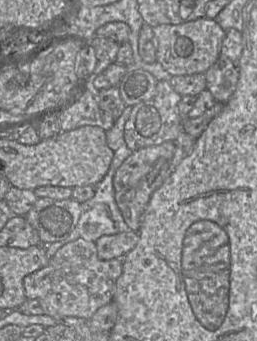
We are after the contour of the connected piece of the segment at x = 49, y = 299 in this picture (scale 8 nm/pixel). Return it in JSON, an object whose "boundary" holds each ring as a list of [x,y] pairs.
{"boundary":[[[79,238],[60,247],[47,266],[25,276],[23,286],[26,298],[39,300],[44,314],[58,321],[69,316],[90,320],[100,307],[113,300],[116,280],[122,269],[122,258],[101,260],[95,243]]]}

